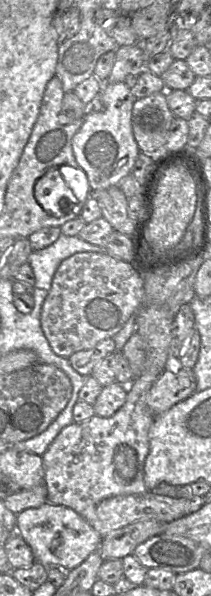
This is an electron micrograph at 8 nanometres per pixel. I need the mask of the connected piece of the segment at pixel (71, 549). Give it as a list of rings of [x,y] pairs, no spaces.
[[[49,502],[17,514],[17,533],[29,545],[36,561],[46,568],[57,566],[66,572],[78,567],[91,553],[97,551],[102,539],[76,511]]]

